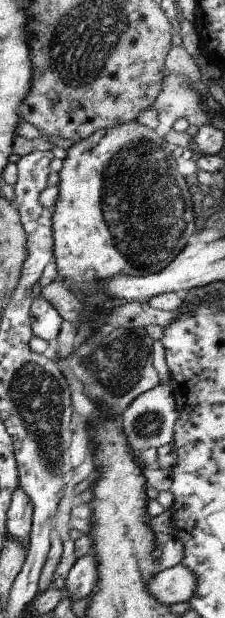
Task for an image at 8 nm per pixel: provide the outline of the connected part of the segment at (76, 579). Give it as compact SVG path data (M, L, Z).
M88 552L75 560L64 581L69 600L74 602L89 595L96 581L96 559Z

